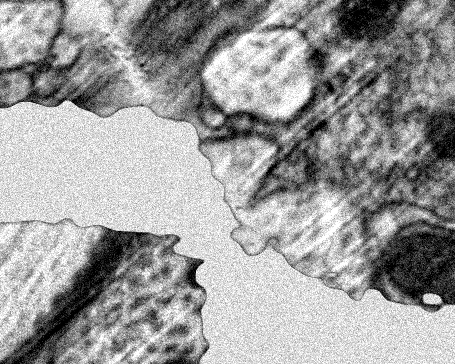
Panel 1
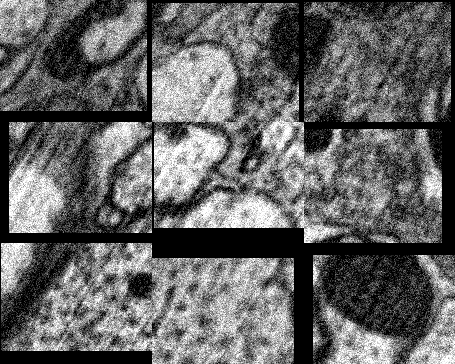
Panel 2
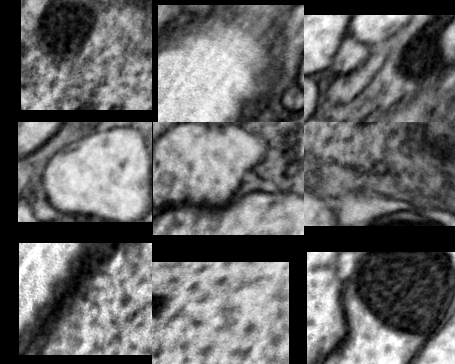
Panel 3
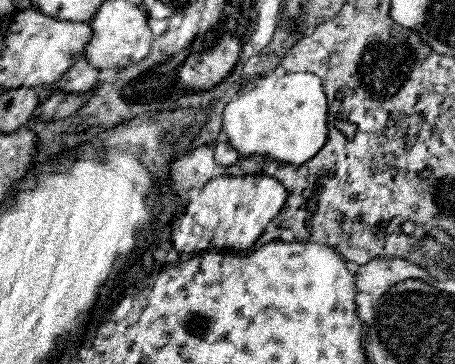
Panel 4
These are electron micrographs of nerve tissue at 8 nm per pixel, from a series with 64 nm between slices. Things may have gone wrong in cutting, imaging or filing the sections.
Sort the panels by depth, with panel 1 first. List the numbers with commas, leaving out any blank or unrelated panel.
1, 4, 3, 2

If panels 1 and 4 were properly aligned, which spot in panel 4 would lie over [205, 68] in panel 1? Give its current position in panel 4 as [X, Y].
[230, 108]

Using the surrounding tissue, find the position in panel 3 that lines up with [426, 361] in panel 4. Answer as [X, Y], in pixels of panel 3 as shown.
[400, 317]

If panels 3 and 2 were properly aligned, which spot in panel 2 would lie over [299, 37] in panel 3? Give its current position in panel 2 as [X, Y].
[111, 157]

